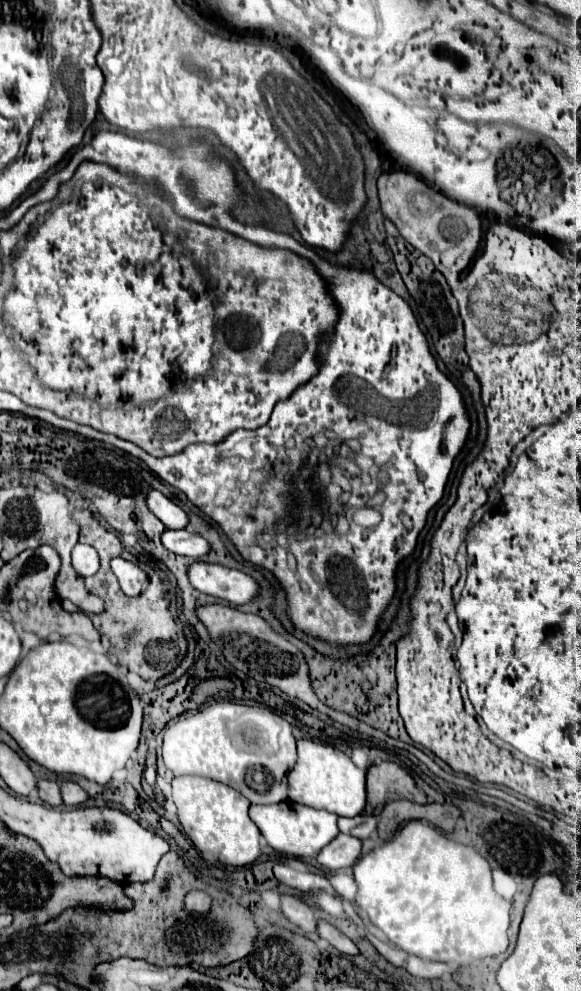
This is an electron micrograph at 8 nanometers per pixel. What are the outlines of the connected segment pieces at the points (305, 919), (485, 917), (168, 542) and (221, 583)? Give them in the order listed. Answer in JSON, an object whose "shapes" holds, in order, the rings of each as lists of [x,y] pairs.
{"shapes":[[[[280,894],[280,908],[282,908],[282,914],[292,924],[302,926],[302,930],[306,930],[306,932],[314,932],[316,930],[316,914],[300,898],[296,898],[292,894]]],[[[412,820],[392,840],[364,854],[354,864],[358,884],[356,904],[366,910],[376,924],[400,950],[434,962],[470,964],[486,956],[498,956],[508,948],[508,912],[510,902],[492,890],[490,864],[472,846],[442,836],[434,826]]],[[[166,530],[162,534],[162,544],[174,552],[188,558],[204,558],[210,554],[210,544],[206,538],[198,534],[190,534],[188,530]]],[[[196,562],[188,568],[188,578],[198,592],[216,596],[236,606],[248,604],[260,596],[260,586],[252,576],[220,564]]]]}

